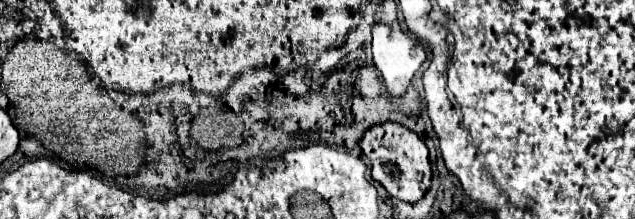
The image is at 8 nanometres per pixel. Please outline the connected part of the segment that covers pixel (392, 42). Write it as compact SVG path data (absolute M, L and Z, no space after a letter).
M385 22L373 24L373 60L385 80L387 90L393 96L403 96L407 92L407 86L415 70L425 62L425 58L427 58L427 48L419 40L413 40L411 34L407 34L399 24L385 24Z

